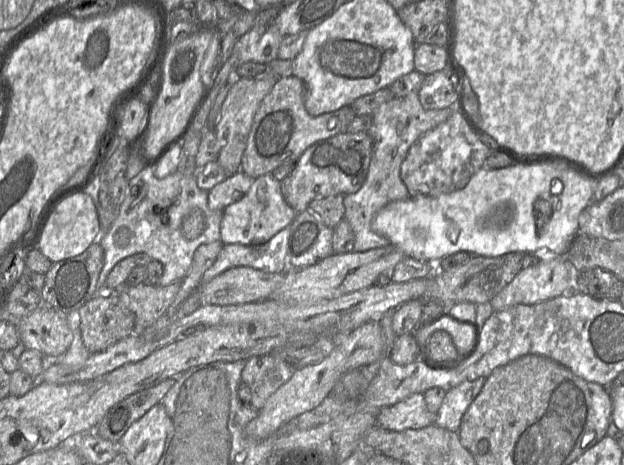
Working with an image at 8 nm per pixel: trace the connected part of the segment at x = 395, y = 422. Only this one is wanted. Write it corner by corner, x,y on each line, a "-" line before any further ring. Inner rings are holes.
423,394
383,407
377,415
377,426
391,431
421,429
434,424
436,413
431,412

